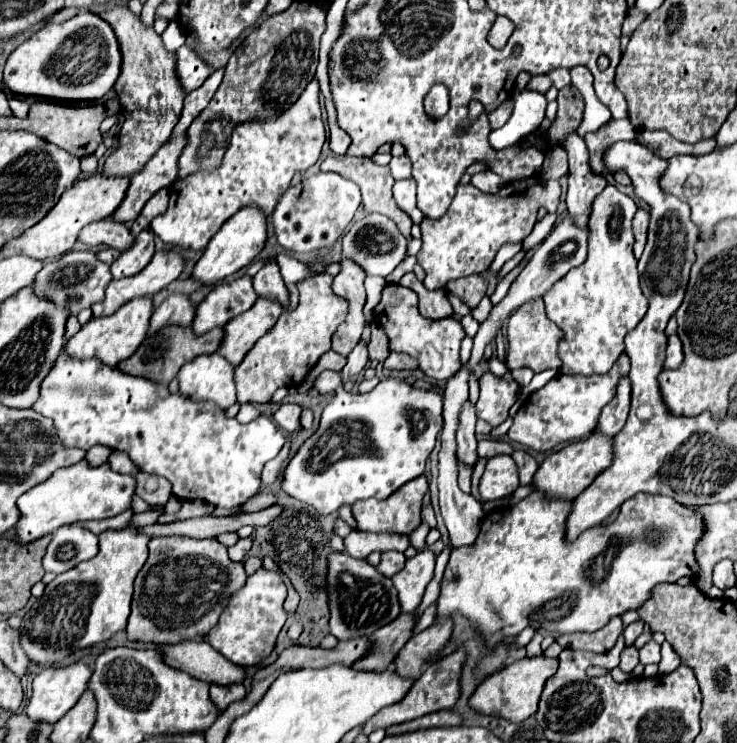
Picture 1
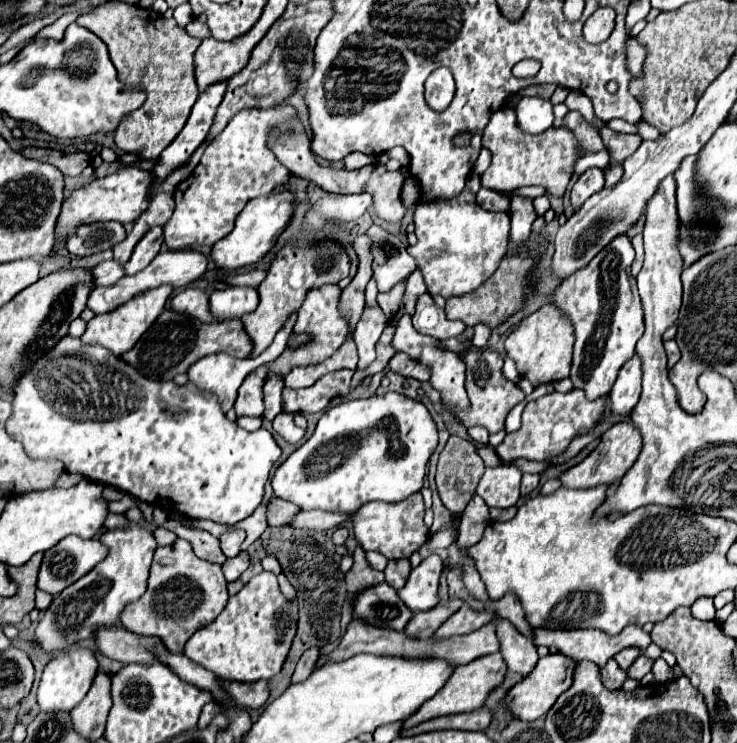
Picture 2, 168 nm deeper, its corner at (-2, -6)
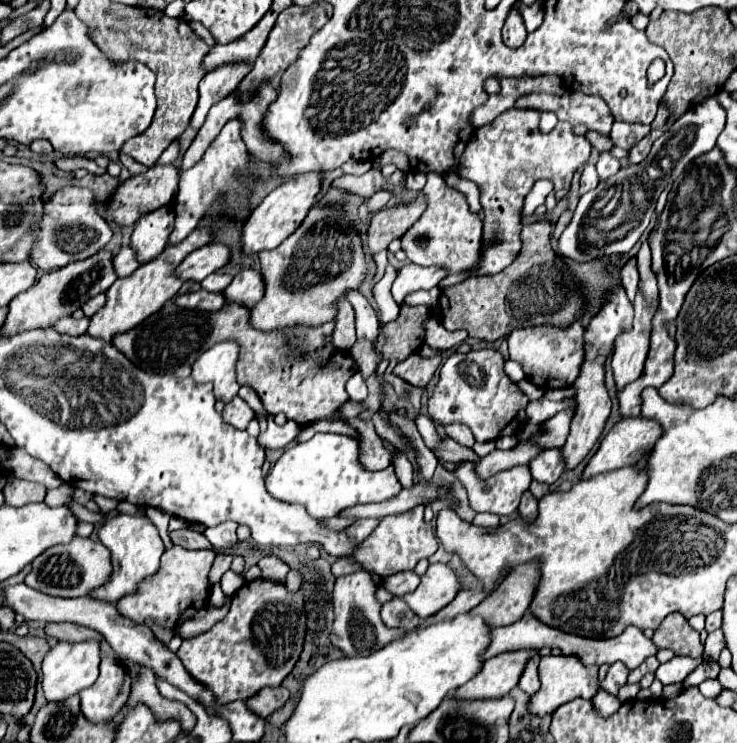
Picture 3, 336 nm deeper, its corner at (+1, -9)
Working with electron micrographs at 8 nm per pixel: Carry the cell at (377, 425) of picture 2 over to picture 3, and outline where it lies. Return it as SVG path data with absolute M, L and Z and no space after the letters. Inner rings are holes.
M314 434L308 442L294 444L288 448L272 472L266 476L266 490L282 502L300 504L312 514L312 518L332 518L344 508L384 502L400 494L402 484L394 472L394 464L384 470L368 470L360 462L360 440L344 434Z

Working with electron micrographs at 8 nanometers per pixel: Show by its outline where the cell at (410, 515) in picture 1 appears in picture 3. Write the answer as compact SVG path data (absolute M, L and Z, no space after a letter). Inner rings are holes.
M414 506L412 510L396 516L384 516L374 532L354 548L354 558L360 562L366 570L372 570L380 576L390 576L402 570L414 570L416 562L420 558L428 558L436 552L436 536L432 532L432 526L424 522L424 506Z

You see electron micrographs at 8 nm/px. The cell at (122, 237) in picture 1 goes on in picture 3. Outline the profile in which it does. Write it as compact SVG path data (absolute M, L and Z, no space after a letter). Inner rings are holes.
M66 186L58 190L50 202L44 206L44 216L40 220L40 232L38 242L32 248L32 262L44 270L56 270L62 266L68 266L70 262L86 260L88 256L102 250L108 240L112 238L112 228L94 208L94 194L82 194L90 192L88 188L76 188Z

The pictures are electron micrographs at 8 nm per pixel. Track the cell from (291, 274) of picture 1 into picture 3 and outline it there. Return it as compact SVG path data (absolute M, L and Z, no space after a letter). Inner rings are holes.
M220 342L206 350L192 364L192 380L198 384L212 382L216 400L228 404L240 390L236 380L234 364L238 360L238 344L236 342Z

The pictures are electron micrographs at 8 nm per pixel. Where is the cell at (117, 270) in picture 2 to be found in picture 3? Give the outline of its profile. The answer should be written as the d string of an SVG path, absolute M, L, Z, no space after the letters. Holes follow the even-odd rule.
M122 246L122 250L114 256L114 270L116 270L118 278L130 276L138 266L140 264L138 264L136 254L134 254L134 250L130 246Z

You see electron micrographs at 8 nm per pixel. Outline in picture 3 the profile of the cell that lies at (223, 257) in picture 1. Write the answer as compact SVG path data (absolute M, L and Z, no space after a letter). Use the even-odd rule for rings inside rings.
M308 172L300 176L292 176L286 182L282 182L276 190L272 190L248 216L248 220L242 226L242 252L248 254L258 254L262 250L272 250L280 242L284 242L306 218L308 210L312 208L318 186L320 186L320 174Z

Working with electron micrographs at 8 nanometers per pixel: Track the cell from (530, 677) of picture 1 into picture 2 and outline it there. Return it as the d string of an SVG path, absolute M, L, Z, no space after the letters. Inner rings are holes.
M553 653L553 655L547 655L547 657L539 659L533 673L527 675L521 683L517 683L507 693L507 711L511 711L517 719L523 719L523 721L531 721L531 719L537 719L537 717L545 715L553 707L557 697L571 687L575 665L577 663L571 657L565 657L561 653Z

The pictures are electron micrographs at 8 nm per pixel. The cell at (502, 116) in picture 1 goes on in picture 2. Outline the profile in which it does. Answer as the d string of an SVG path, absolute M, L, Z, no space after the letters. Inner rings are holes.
M503 107L491 115L487 127L483 129L481 143L491 151L491 165L481 175L481 187L503 195L511 195L515 189L527 185L543 185L549 189L549 193L563 197L573 175L573 165L581 157L579 141L567 127L551 127L541 135L523 133L517 125L515 111L509 107Z

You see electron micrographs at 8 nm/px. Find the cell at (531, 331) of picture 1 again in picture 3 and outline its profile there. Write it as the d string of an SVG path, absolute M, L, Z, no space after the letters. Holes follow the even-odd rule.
M576 320L566 328L556 328L550 324L518 328L508 336L510 360L522 364L526 378L542 390L572 386L580 374L580 364L584 360L584 326Z

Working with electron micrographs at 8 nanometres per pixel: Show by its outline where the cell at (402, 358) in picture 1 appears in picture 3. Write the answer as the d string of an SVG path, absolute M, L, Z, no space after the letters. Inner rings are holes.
M412 354L406 360L396 364L394 374L412 386L426 386L430 382L430 378L434 376L438 366L440 366L440 356L422 358L418 354Z

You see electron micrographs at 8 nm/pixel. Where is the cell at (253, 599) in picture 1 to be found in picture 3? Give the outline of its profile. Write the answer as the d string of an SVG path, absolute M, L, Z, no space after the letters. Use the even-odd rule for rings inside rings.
M270 580L246 582L234 596L228 614L208 632L188 638L178 648L184 668L206 684L220 704L246 700L264 686L280 686L294 668L306 634L304 604L286 586Z

